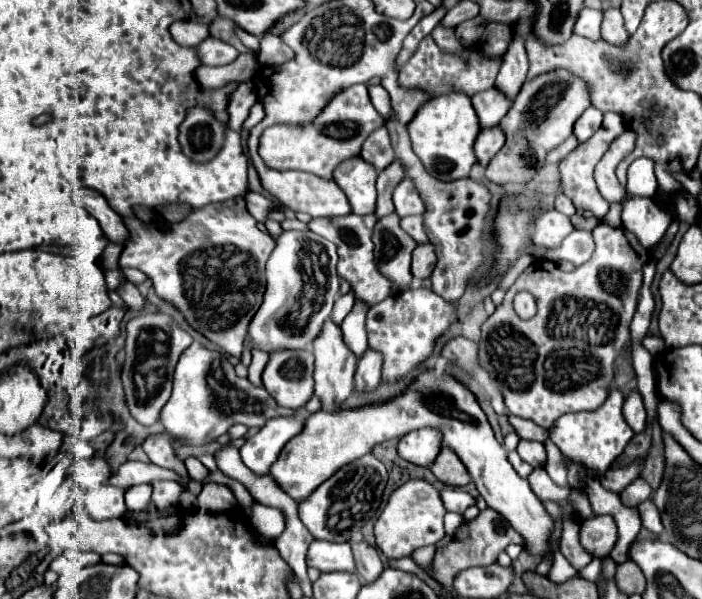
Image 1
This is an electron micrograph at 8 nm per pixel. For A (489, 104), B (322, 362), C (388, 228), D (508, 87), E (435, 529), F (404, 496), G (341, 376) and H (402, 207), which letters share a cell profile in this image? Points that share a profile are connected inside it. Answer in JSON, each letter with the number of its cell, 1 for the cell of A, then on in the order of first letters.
{"A":1,"B":2,"C":3,"D":4,"E":5,"F":5,"G":2,"H":6}

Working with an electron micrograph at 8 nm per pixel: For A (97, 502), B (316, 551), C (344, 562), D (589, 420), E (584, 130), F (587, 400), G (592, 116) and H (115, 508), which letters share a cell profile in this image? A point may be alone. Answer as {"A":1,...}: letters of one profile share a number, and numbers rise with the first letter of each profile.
{"A":1,"B":2,"C":2,"D":3,"E":4,"F":5,"G":4,"H":1}

